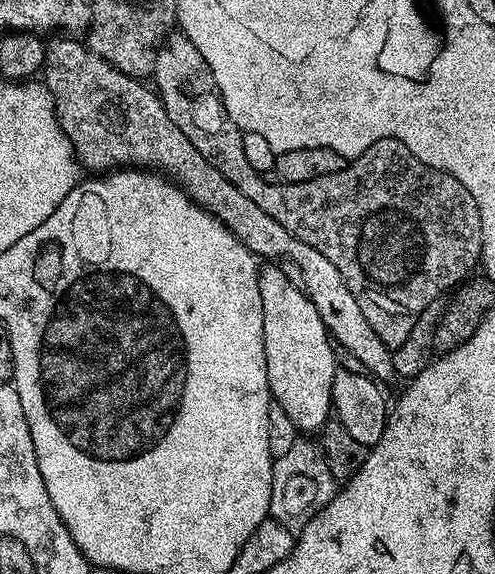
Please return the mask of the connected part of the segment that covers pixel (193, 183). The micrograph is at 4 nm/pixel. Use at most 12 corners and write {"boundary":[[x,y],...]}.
{"boundary":[[79,40],[40,76],[94,174],[157,170],[255,257],[290,260],[330,338],[395,379],[340,270],[240,194],[153,87]]}

